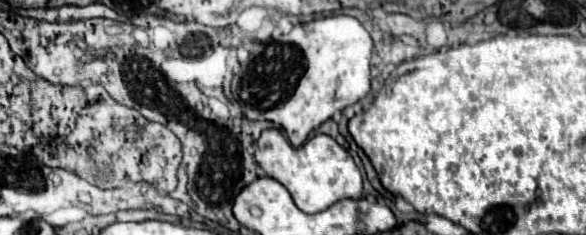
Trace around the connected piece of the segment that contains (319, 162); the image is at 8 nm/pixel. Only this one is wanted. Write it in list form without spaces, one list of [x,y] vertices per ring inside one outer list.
[[[266,129],[256,143],[254,157],[268,177],[288,189],[296,207],[304,213],[320,213],[342,199],[363,196],[363,177],[354,159],[328,135],[316,135],[296,149],[278,129]]]

